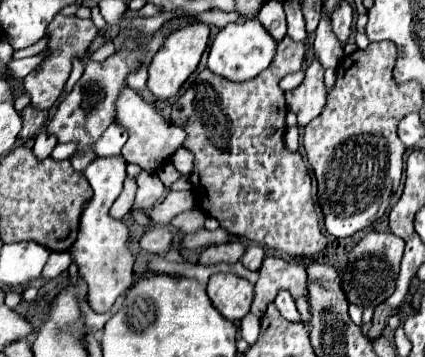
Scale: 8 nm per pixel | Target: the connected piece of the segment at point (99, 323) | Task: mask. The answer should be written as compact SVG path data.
M125 295L120 296L116 302L114 303L113 307L110 311L99 314L94 312L88 305L87 302L81 300L79 303L80 309L82 313L85 315L85 324L87 327L93 330L102 330L109 318L113 316L115 313L119 311L119 308L123 306L123 302L125 301Z

